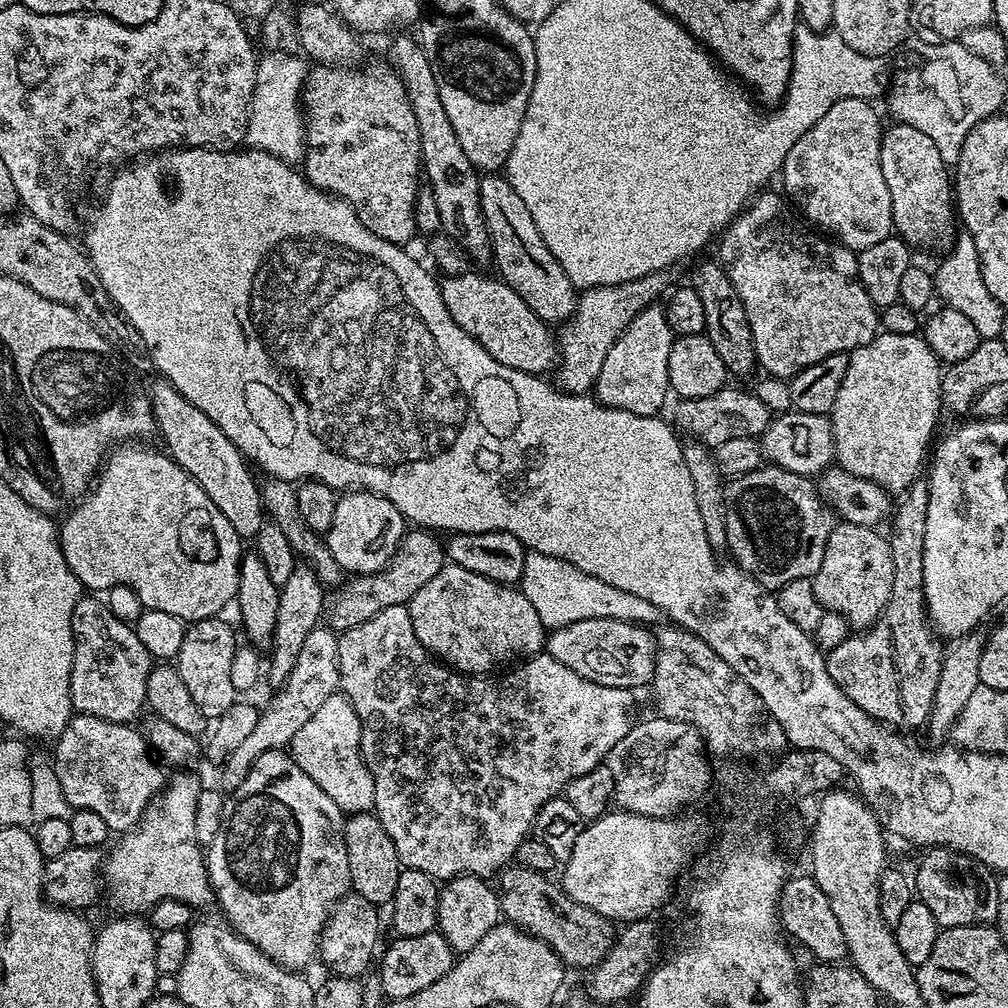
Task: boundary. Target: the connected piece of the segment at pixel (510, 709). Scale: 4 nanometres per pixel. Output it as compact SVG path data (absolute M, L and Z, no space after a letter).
M403 604L398 606L386 606L386 610L382 610L378 614L374 614L374 618L370 618L366 622L362 622L353 628L347 628L339 637L338 660L340 662L340 686L339 691L354 706L354 710L360 719L360 752L364 755L364 765L370 770L370 774L374 778L374 815L382 822L382 826L386 830L386 834L390 834L390 842L394 842L394 850L398 850L398 858L401 865L405 868L413 868L414 870L422 870L422 874L430 874L438 882L447 882L453 880L456 876L479 876L481 878L492 878L497 875L509 863L508 859L515 854L520 848L520 843L527 838L528 832L533 831L536 823L536 815L538 810L542 810L542 806L548 800L555 800L563 793L566 785L571 780L578 778L582 774L586 774L590 770L594 770L599 764L605 763L608 752L615 746L619 740L626 738L628 729L633 727L632 720L632 696L633 693L626 688L615 688L614 686L602 686L596 684L593 680L582 678L578 674L574 674L574 670L570 670L570 666L562 666L562 662L558 662L553 656L547 654L537 654L531 658L525 659L513 672L508 672L505 676L496 676L500 674L465 674L457 672L443 663L437 662L422 646L422 642L418 642L418 638L414 634L414 622L410 622L410 614L407 607Z

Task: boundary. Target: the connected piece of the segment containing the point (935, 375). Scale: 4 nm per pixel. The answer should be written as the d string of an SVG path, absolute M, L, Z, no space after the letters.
M881 331L866 346L855 349L849 355L848 369L846 370L846 378L842 378L842 390L838 390L838 398L834 402L830 413L832 422L832 437L834 438L834 446L836 447L835 463L839 467L845 468L850 474L861 476L867 480L872 480L878 486L882 486L890 494L903 493L911 486L912 483L921 475L920 463L925 463L926 453L929 451L930 445L933 443L932 431L936 428L936 411L940 412L941 405L941 377L942 364L936 359L935 354L930 350L930 346L919 335L903 336L902 334L890 334Z

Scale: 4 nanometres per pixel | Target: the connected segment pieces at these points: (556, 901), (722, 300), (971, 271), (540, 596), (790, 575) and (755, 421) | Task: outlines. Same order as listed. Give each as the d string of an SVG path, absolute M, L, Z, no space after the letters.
M511 868L499 877L500 910L507 923L546 942L569 969L591 970L606 958L618 935L617 925L613 921L590 910L590 906L582 906L582 902L571 900L563 887L556 885L555 888L542 873L532 868Z
M715 259L712 260L704 260L701 264L693 266L690 287L698 294L698 298L702 298L702 306L706 310L704 332L710 346L718 350L718 358L722 358L733 377L748 376L752 371L757 371L758 365L746 310L742 306L742 298L738 298L738 290L734 290L734 282L730 282L724 265Z
M963 230L957 231L956 240L951 248L947 249L944 261L940 269L934 272L935 295L944 299L941 300L947 307L958 310L958 314L965 316L978 330L981 340L994 340L999 337L1002 328L1002 320L1006 315L1005 305L998 303L994 294L986 290L986 282L982 278L978 250L974 246L974 238Z
M529 551L525 555L519 587L524 596L530 598L530 606L538 610L538 618L548 630L570 626L574 622L582 622L590 618L630 620L641 626L656 626L662 620L660 608L648 602L646 598L626 594L626 590L618 590L578 570L578 566L570 562L547 556L541 552Z
M761 466L750 474L733 476L723 485L726 504L727 551L737 568L752 576L763 588L779 590L795 580L806 580L816 575L822 566L822 554L826 554L826 542L838 517L825 504L816 485L807 476L799 476L785 468Z
M725 386L706 398L697 400L681 399L676 408L675 423L680 423L681 433L689 432L693 441L705 446L715 446L722 442L730 442L730 438L759 438L764 435L772 423L773 413L751 391L743 392L740 388Z

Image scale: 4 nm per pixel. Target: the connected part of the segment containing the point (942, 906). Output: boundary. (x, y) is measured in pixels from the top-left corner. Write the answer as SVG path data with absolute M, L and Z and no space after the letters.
M929 847L920 860L914 875L914 892L934 914L941 928L970 926L971 924L991 925L998 914L997 877L991 868L978 862L965 852L955 852L952 848Z

